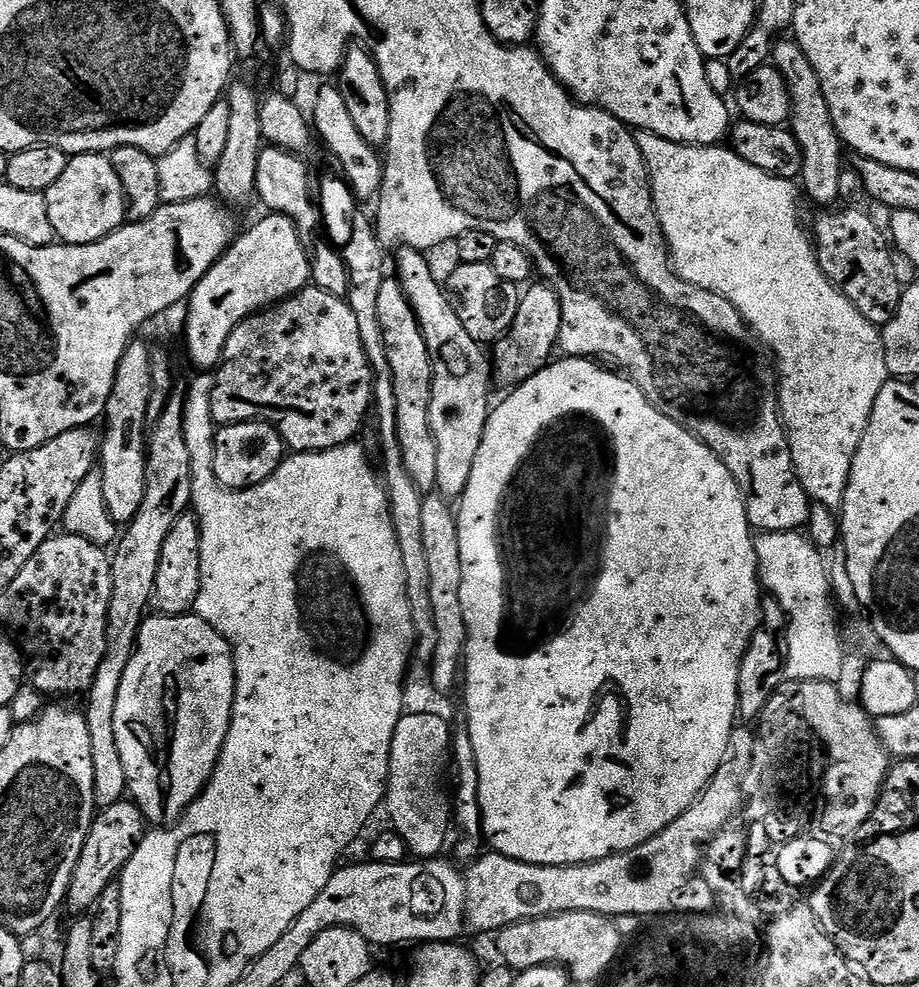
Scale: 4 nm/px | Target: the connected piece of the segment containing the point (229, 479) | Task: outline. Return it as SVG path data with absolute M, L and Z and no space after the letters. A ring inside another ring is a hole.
M247 420L237 424L226 424L215 429L210 455L214 462L214 474L224 488L239 490L253 488L278 470L286 458L286 445L282 434L273 424L265 420Z

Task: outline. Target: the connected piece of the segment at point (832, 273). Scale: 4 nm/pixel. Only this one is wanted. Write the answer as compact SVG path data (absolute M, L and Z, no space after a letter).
M848 208L845 212L828 210L816 220L814 243L816 257L830 282L840 293L863 314L872 324L883 326L894 318L900 305L902 283L896 273L896 264L892 261L893 249L889 237L867 216L856 208Z

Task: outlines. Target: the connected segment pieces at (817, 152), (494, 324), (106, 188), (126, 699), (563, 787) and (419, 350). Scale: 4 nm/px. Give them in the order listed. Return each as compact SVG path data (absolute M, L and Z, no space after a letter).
M788 38L777 41L773 47L772 62L787 82L790 91L792 101L790 130L795 134L796 141L803 150L803 170L800 175L803 193L807 199L809 197L814 203L822 206L821 208L833 207L842 188L840 178L844 144L837 134L824 91L813 66L796 41Z
M457 263L455 267L456 269L448 276L448 284L446 280L446 291L452 301L452 305L456 308L458 318L462 318L462 326L466 326L466 334L470 334L470 338L477 340L481 346L495 345L500 337L508 335L508 329L516 322L516 315L520 309L522 299L521 289L515 284L498 278L498 274L494 274L491 263Z
M99 152L73 155L62 178L48 188L44 197L55 239L66 244L93 244L126 223L128 199L122 190L122 178L118 178L111 159Z
M152 614L145 619L144 625L140 627L140 633L136 639L136 652L132 656L130 666L126 666L126 674L122 674L122 686L118 686L118 706L114 706L114 738L118 738L118 752L122 754L122 766L126 766L126 778L128 779L128 792L131 799L137 806L144 811L144 819L152 826L171 826L183 816L186 809L200 797L204 787L208 785L208 781L212 779L212 772L216 768L216 763L220 757L222 746L226 742L226 734L230 730L230 722L232 721L232 707L234 706L234 698L236 697L236 657L232 654L232 647L226 642L226 638L222 638L222 634L218 630L214 630L205 620L200 619L195 614L185 614L182 616L166 616L163 614Z
M565 358L565 359L563 359L563 360L555 360L555 359L553 359L553 360L552 360L552 361L551 361L551 362L549 362L549 363L548 363L548 364L547 364L547 365L545 365L545 367L544 367L544 368L543 368L543 369L541 369L541 371L540 371L540 372L539 372L539 373L538 373L538 374L534 374L534 376L533 376L533 377L531 377L531 378L529 378L529 380L526 380L526 381L522 381L522 382L521 382L521 383L520 383L520 384L517 384L517 385L515 385L515 388L514 388L514 390L512 390L512 391L509 391L509 392L512 392L512 393L510 393L510 394L509 394L509 396L508 396L508 397L506 397L506 398L505 398L505 400L504 400L504 401L502 401L502 402L501 402L501 404L500 404L500 405L498 405L498 406L497 406L497 408L496 408L496 405L495 405L495 407L493 407L493 408L492 408L492 409L491 409L491 411L489 411L489 414L488 414L488 421L487 421L487 422L486 422L486 430L485 430L485 431L484 431L484 433L483 433L483 434L482 434L482 446L478 446L478 458L474 458L474 470L470 470L470 482L466 482L466 490L465 490L465 491L464 491L464 493L462 493L462 495L461 495L461 496L459 496L459 497L458 497L458 511L457 511L457 514L456 514L456 521L457 521L457 522L458 522L458 550L462 550L462 610L463 610L463 611L464 611L464 617L465 617L465 618L466 618L466 626L467 626L467 627L468 627L468 643L467 643L467 644L465 644L465 646L464 646L464 658L463 658L463 661L462 661L462 688L463 688L463 684L464 684L464 704L465 704L465 706L466 706L466 707L468 707L468 724L466 724L466 730L467 730L467 732L468 732L468 733L469 733L469 734L470 734L470 742L471 742L471 743L472 743L472 745L473 745L473 746L474 746L474 754L475 754L475 755L476 755L476 765L477 765L477 766L478 766L478 782L479 782L479 783L480 783L480 819L481 819L481 821L482 821L482 824L483 824L483 827L484 827L484 828L485 828L485 829L486 829L486 836L487 836L487 832L488 832L488 840L489 840L489 842L490 842L490 843L492 843L492 846L494 846L494 848L495 848L495 851L497 851L497 852L499 852L499 853L500 853L500 855L502 855L502 856L509 856L509 857L510 857L510 859L511 859L511 860L521 860L521 861L522 861L522 862L526 862L526 863L527 863L527 864L593 864L593 862L594 862L594 861L596 861L596 860L601 860L601 859L602 859L602 858L610 858L610 857L611 857L611 856L613 856L613 855L614 855L614 854L618 854L618 853L619 853L619 852L625 852L625 851L626 851L626 850L634 850L634 846L642 846L642 842L646 842L646 841L647 841L647 840L649 840L649 839L650 839L650 838L654 838L654 837L655 837L655 836L657 836L657 834L659 834L659 833L660 833L660 832L661 832L661 831L662 831L662 830L666 830L666 826L670 826L670 825L671 825L671 824L672 824L672 823L673 823L673 822L674 822L674 818L678 818L678 817L679 817L679 816L681 816L681 815L682 815L682 814L686 814L686 810L687 810L687 809L688 809L688 807L689 807L689 806L690 806L690 805L692 805L692 804L693 804L693 803L694 803L694 802L695 802L695 800L697 800L697 799L698 799L698 797L700 797L700 796L703 796L703 795L704 795L704 792L705 792L705 791L706 791L706 790L707 790L707 788L708 788L708 786L709 786L709 784L711 784L711 783L712 783L712 779L713 779L713 778L714 778L714 774L718 774L718 770L719 770L719 769L720 769L720 768L721 768L721 767L722 767L722 765L724 765L724 763L726 763L726 761L727 761L727 760L728 760L728 759L729 759L729 756L728 756L728 747L730 747L730 746L731 746L731 744L732 744L732 727L734 727L734 726L735 726L735 724L738 724L738 713L739 713L739 710L740 710L740 707L739 707L739 706L738 706L738 670L739 670L739 669L740 669L740 667L741 667L741 666L742 666L742 658L743 658L743 657L744 657L744 655L745 655L745 654L746 654L746 650L747 650L747 649L748 649L748 647L749 647L749 646L750 646L750 642L751 642L751 641L752 641L752 639L753 639L753 638L754 638L754 634L755 634L755 633L756 633L756 632L757 632L757 631L758 631L758 630L759 630L759 629L760 629L760 625L761 625L761 623L762 623L762 585L761 585L761 583L760 583L760 571L759 571L759 570L758 570L758 562L757 562L757 561L756 561L756 542L755 542L755 539L754 539L754 529L753 529L753 527L752 527L752 525L751 525L751 524L749 524L749 522L748 522L748 515L747 515L747 514L746 514L746 506L745 506L745 505L744 505L744 496L743 496L743 494L742 494L742 493L740 493L740 487L739 487L739 486L738 486L738 482L734 482L734 478L733 478L733 477L732 477L732 475L731 475L731 474L730 474L730 470L726 470L726 466L725 466L725 465L724 465L724 464L723 464L723 462L722 462L722 461L720 461L720 460L719 460L719 458L718 458L718 457L716 457L716 455L714 455L714 454L713 454L713 453L712 453L712 452L711 452L711 451L710 451L710 449L708 449L708 447L706 447L706 446L705 446L705 445L704 445L704 443L702 443L702 441L701 441L701 440L700 440L700 439L698 439L698 438L697 438L697 436L693 436L693 435L692 435L692 433L691 433L691 432L689 432L689 431L688 431L688 429L687 429L687 428L683 428L683 427L682 427L682 426L678 426L678 425L677 425L677 424L675 424L675 422L674 422L674 421L673 421L673 420L671 420L671 419L670 419L670 418L666 418L666 414L662 414L662 413L661 413L661 412L659 412L659 411L658 411L658 409L656 409L656 407L655 407L655 406L653 406L653 404L651 404L651 403L650 403L650 401L649 401L649 400L647 400L647 398L645 398L645 397L644 397L644 395L643 395L643 394L642 394L642 390L641 390L641 389L640 389L640 387L639 387L639 386L638 386L638 385L636 385L636 384L634 384L634 383L632 383L632 381L631 381L631 379L628 379L628 378L625 378L625 377L624 377L624 376L623 376L623 375L620 375L620 376L621 376L621 377L620 377L620 376L615 376L615 374L614 374L614 373L612 373L612 372L607 372L607 370L606 370L606 369L604 369L604 368L599 368L599 366L598 366L598 365L596 365L596 364L599 364L599 363L596 363L596 362L593 362L593 361L592 361L592 360L591 360L591 359L588 359L588 358Z
M385 278L378 297L378 322L381 324L386 357L393 372L394 396L397 399L397 434L405 467L424 494L431 493L438 478L438 446L430 430L432 398L432 363L422 326L399 279Z

